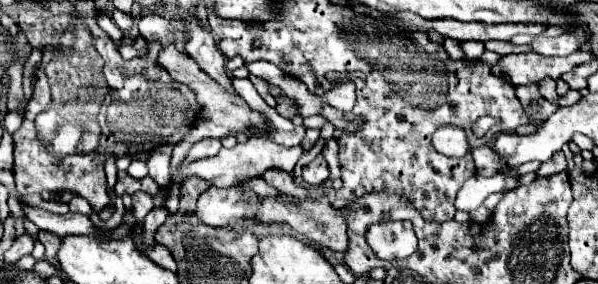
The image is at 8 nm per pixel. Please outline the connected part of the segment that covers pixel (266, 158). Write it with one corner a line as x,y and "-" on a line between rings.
250,137
246,143
238,143
236,147
232,149
220,149
218,155
214,157
206,157
206,159
198,159
190,165
182,165
178,169
174,169
172,173
172,183
184,183
186,177
200,177
204,181
208,181
212,187
232,187
236,185
238,181
242,179
250,179
250,177
260,177
264,175
266,169
282,169
282,171
292,171
296,161
300,159
302,155
302,149
300,147
282,147
282,145
276,145
274,141
270,139
258,139
258,137

